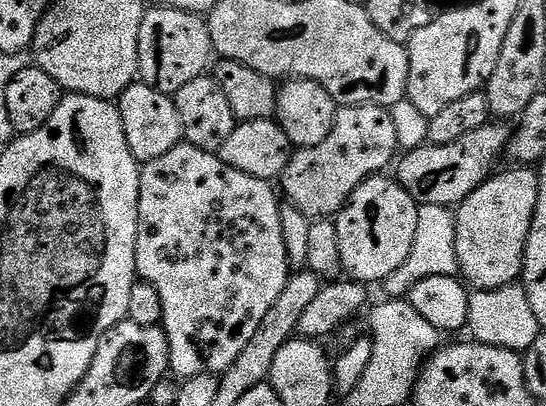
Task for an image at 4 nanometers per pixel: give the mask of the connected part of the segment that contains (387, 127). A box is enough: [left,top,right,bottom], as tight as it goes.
[283,105,400,218]

